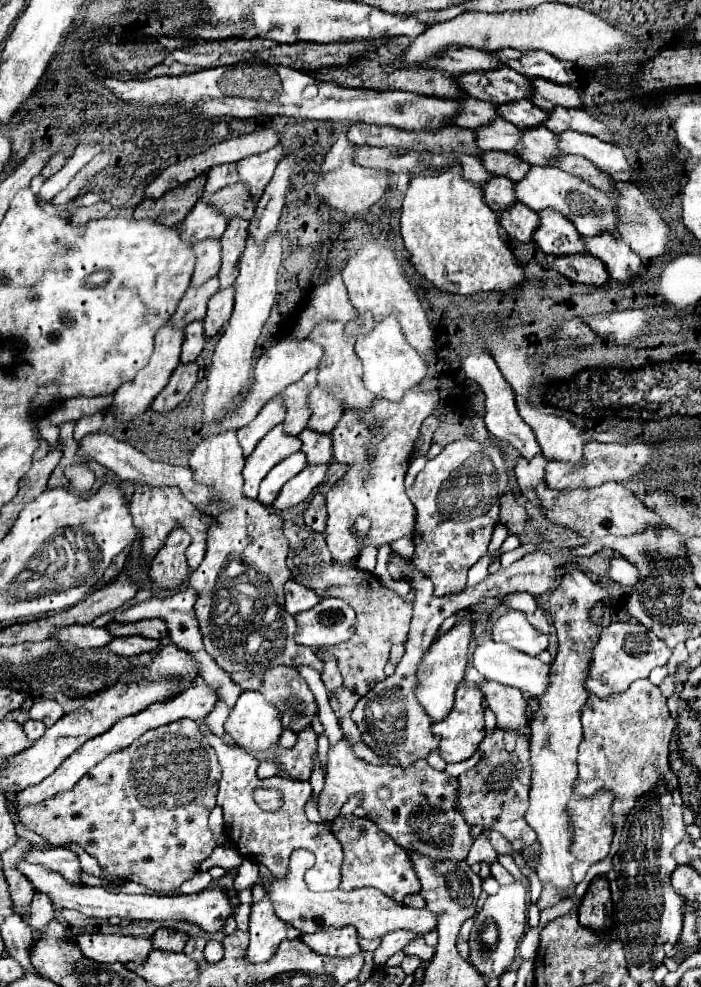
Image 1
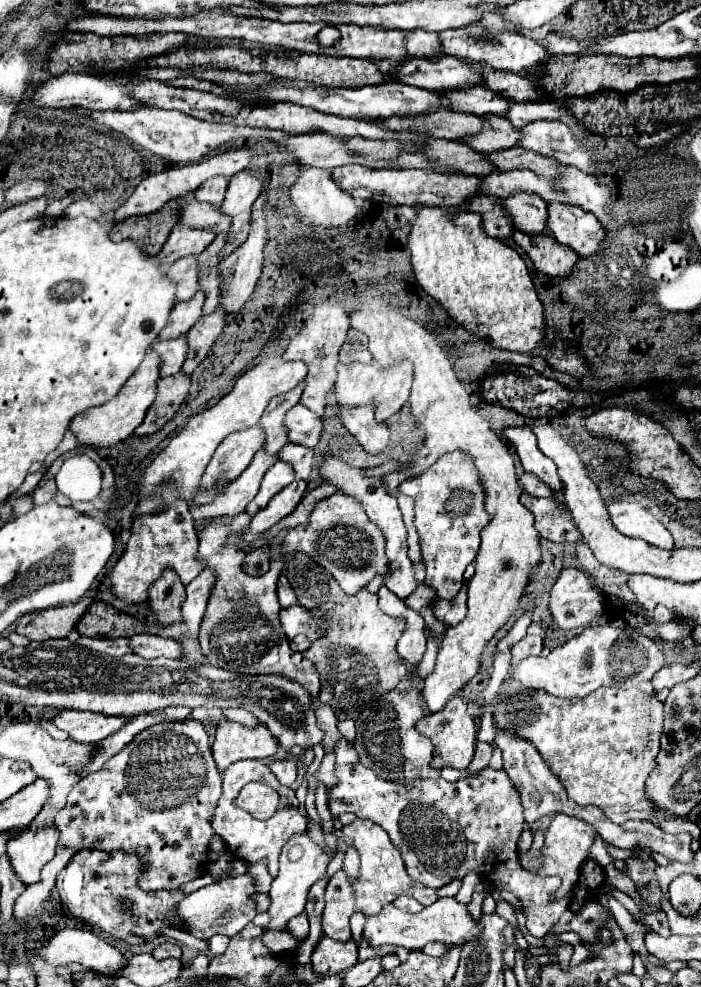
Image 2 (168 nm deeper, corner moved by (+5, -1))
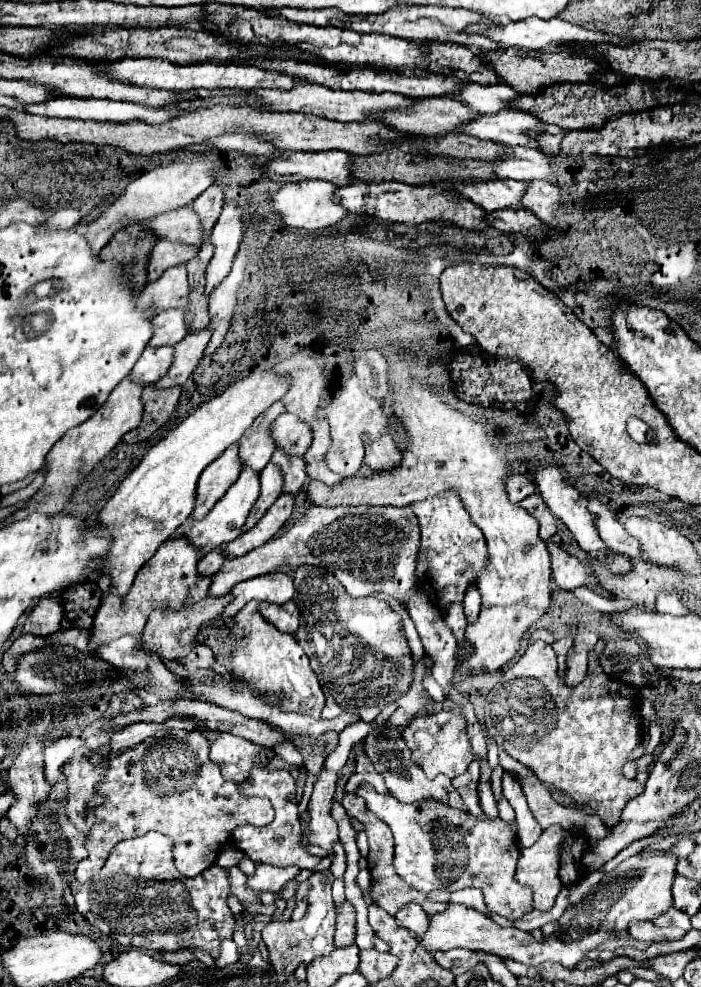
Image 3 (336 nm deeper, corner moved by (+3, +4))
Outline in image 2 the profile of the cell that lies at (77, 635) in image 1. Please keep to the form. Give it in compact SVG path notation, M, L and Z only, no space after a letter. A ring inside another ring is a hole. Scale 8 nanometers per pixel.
M80 637L76 643L78 643L78 645L82 645L82 647L92 649L92 651L98 651L98 653L108 653L108 655L114 655L114 657L130 653L130 651L128 651L128 639L124 639L124 637L114 639Z

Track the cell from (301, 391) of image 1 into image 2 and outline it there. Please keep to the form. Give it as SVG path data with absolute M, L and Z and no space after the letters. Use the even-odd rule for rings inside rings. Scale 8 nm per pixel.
M302 381L294 389L282 393L282 395L276 395L272 399L272 403L268 403L268 407L266 407L266 411L260 419L260 427L266 433L264 449L272 455L276 455L288 443L288 431L286 431L286 425L284 425L284 415L286 415L288 409L292 409L300 401L304 385L306 383Z

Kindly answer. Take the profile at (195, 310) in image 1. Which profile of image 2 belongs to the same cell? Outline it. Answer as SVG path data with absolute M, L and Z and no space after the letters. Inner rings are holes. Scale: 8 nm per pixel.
M198 291L190 301L176 303L170 313L168 325L160 331L158 339L174 339L176 335L190 331L190 327L202 317L202 305L204 305L204 291Z

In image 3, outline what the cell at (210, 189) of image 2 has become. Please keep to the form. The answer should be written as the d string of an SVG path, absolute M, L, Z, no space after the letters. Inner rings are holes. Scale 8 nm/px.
M210 186L192 202L192 210L200 216L202 222L202 232L204 232L202 242L210 240L210 232L222 212L222 204L224 204L224 194L220 186Z

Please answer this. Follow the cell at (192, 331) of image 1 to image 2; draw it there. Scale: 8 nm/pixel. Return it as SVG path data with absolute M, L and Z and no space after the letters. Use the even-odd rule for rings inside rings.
M180 335L178 339L170 339L170 341L156 341L152 343L152 349L160 355L162 359L162 367L160 367L160 375L168 377L168 375L176 375L182 365L184 365L184 357L188 353L188 343L186 343L186 335Z

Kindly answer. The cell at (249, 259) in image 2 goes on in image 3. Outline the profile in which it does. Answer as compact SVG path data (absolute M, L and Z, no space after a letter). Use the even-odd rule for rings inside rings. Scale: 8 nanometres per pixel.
M246 244L240 246L236 258L234 258L234 266L230 270L230 274L226 276L226 280L214 288L214 292L208 298L208 328L212 330L212 338L204 350L204 356L210 356L224 340L228 328L230 328L230 320L232 320L232 312L236 306L236 292L240 282L244 280L244 268L246 268L246 260L248 260L248 252L246 252Z

